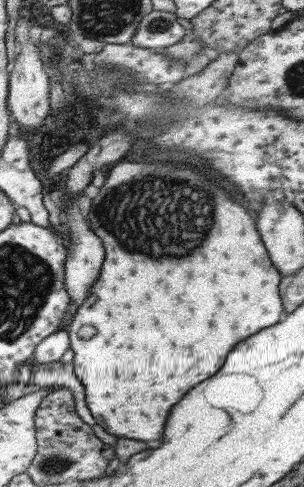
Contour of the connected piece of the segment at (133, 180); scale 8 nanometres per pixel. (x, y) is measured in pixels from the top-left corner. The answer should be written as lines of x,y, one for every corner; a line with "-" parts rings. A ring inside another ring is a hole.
141,160
141,162
117,162
108,172
99,194
93,199
88,212
90,226
97,233
97,236
107,244
107,260
103,266
103,272
99,280
93,284
93,290
89,298
85,300
83,308
74,308
72,321
70,324
70,339
72,340
72,350
74,351
74,369
86,388
86,404
90,409
96,422
101,424
107,432
123,438
135,438
135,440
161,440
163,430
167,424
167,418
171,408
199,382
207,380
207,376
215,376
221,366
225,364
229,352
245,338
261,332
263,328
275,326
281,322
281,316
285,316
286,306
283,298
279,294
279,284
281,284
281,272
275,268
261,234
255,226
255,218
249,214
249,210
235,200
235,196
221,186
219,180
215,180
213,174
203,172
201,168
187,164
187,162
153,162
153,160
-
93,324
97,328
97,334
91,340
83,340
77,336
77,332
85,326

